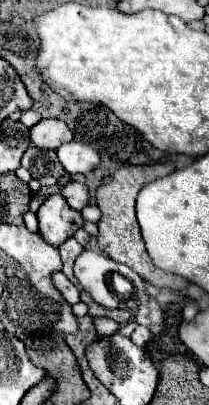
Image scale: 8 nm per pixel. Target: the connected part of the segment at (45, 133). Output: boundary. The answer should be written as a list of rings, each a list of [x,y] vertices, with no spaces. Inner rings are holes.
[[[43,118],[43,120],[39,120],[39,124],[35,124],[29,130],[29,136],[31,136],[31,142],[35,146],[43,146],[43,148],[49,148],[49,150],[51,148],[57,150],[61,144],[73,140],[71,130],[59,118]]]

